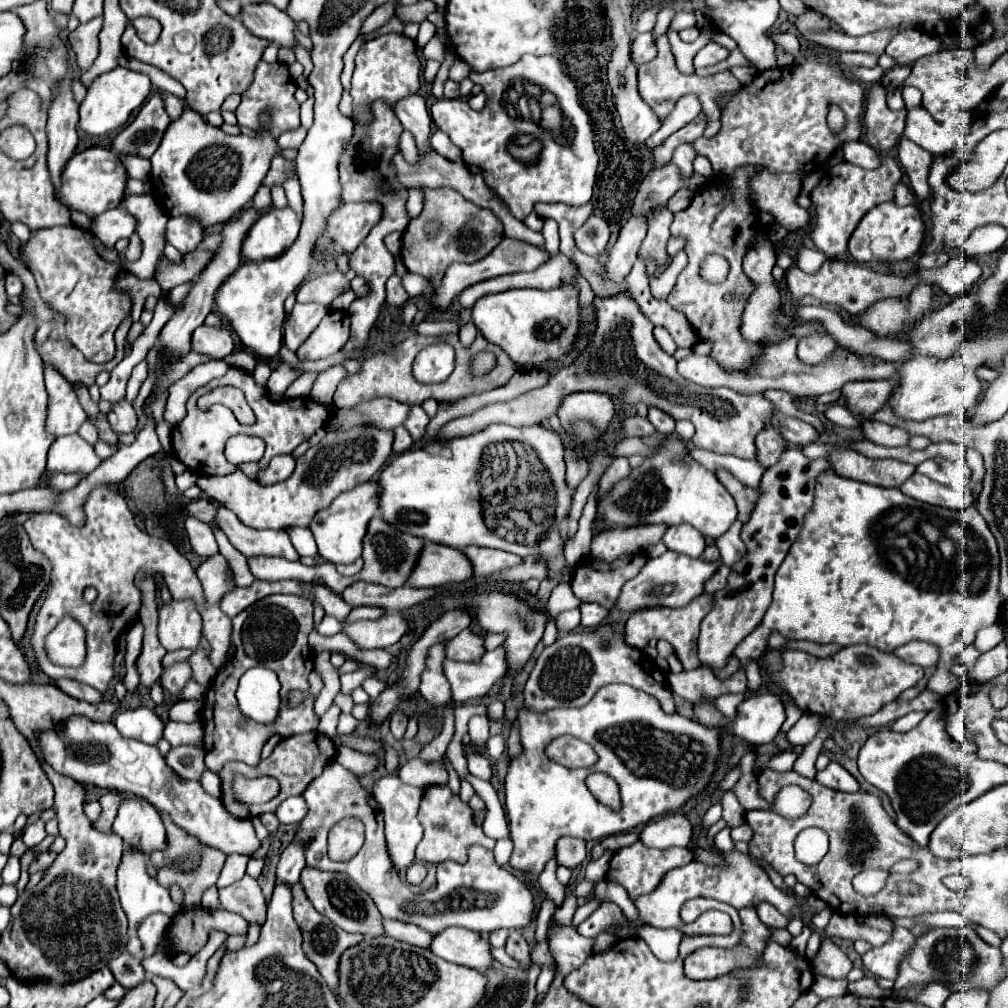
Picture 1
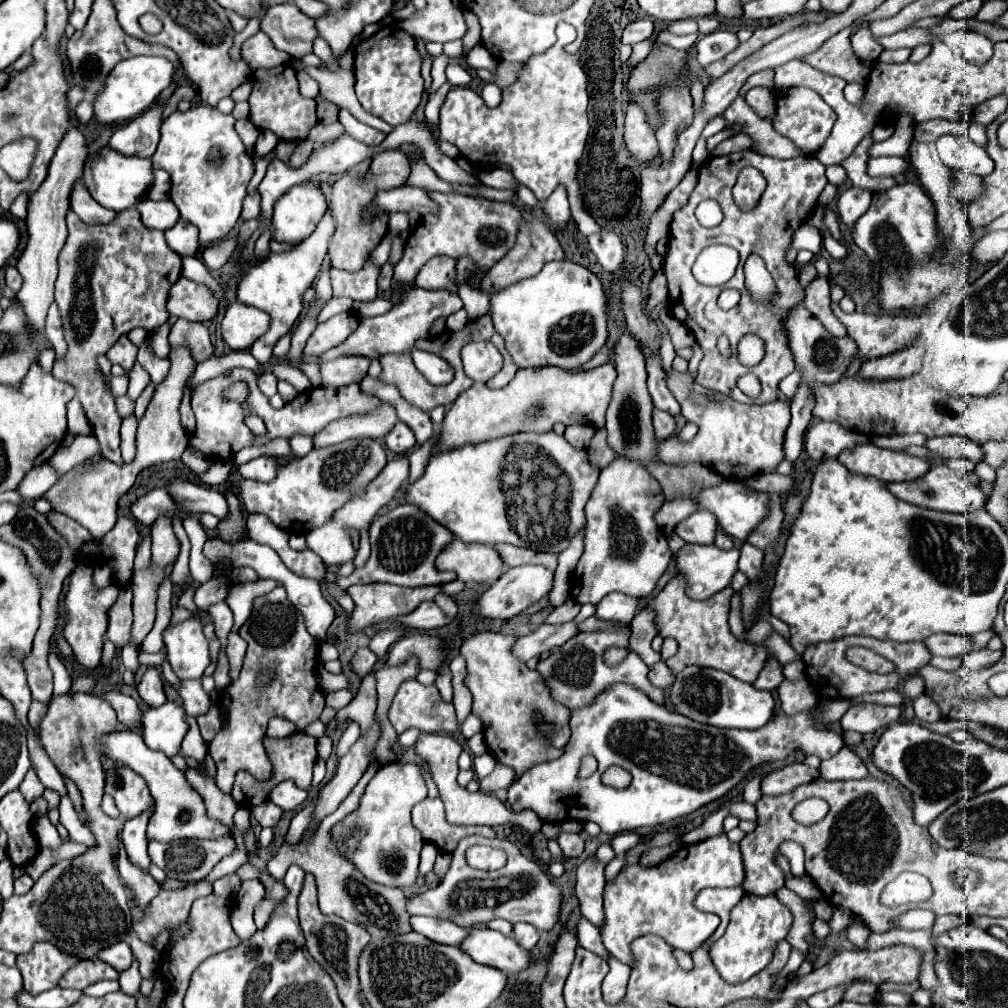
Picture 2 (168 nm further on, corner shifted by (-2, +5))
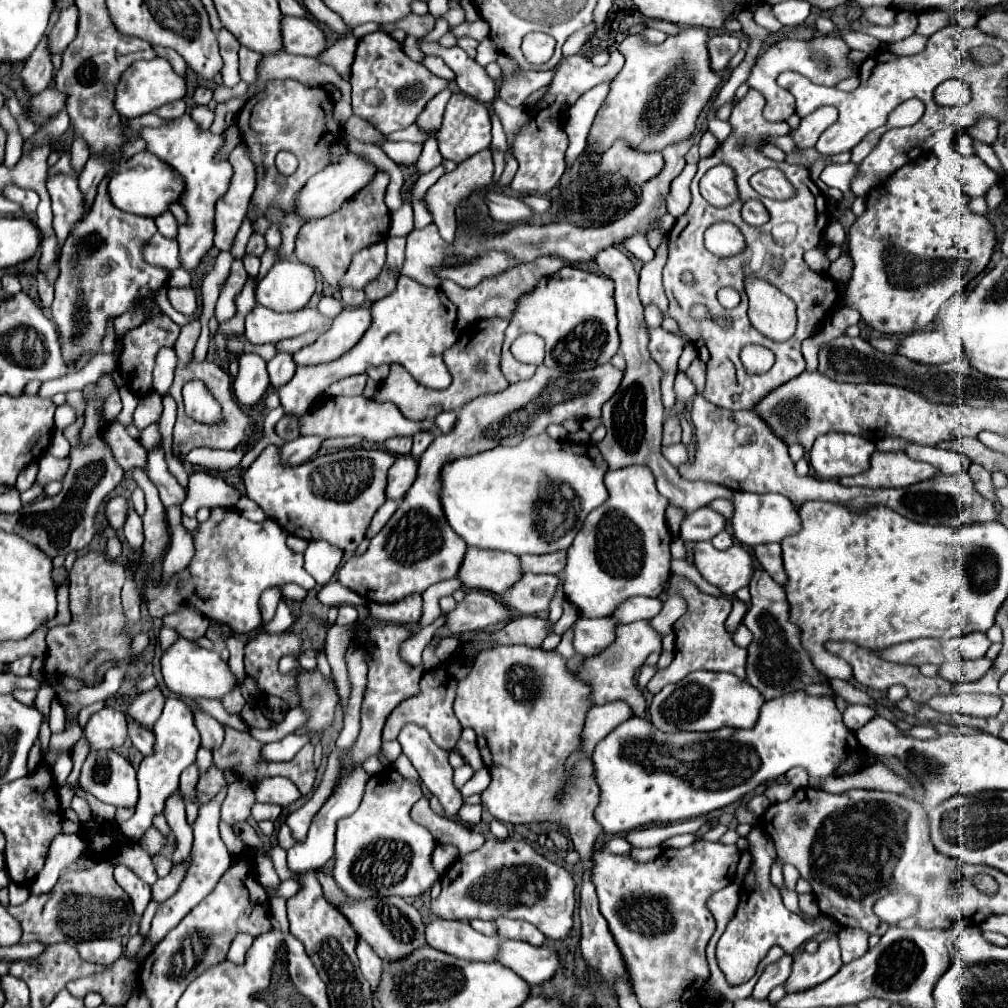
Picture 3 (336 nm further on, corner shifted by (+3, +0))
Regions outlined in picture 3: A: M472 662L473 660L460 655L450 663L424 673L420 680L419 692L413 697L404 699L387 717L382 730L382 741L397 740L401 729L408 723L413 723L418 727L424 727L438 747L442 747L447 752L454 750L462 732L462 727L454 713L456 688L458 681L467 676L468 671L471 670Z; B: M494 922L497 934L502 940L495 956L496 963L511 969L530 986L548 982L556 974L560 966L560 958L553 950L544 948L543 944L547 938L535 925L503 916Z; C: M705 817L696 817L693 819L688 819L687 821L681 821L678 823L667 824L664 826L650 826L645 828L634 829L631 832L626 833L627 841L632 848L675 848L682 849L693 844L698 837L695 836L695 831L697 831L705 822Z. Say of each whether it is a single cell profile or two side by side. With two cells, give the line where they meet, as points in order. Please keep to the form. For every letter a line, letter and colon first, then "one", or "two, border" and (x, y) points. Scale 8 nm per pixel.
A: one
B: two, border (502, 940), (504, 938), (513, 938), (524, 940), (534, 946), (542, 945)
C: two, border (693, 834), (681, 833), (673, 835), (662, 845)

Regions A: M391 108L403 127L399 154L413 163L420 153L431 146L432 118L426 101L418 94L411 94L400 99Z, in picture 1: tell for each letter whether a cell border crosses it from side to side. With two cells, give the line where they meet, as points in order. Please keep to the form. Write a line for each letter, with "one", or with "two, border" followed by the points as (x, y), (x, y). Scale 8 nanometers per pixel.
A: two, border (403, 130), (406, 129), (413, 137), (416, 148), (420, 152)

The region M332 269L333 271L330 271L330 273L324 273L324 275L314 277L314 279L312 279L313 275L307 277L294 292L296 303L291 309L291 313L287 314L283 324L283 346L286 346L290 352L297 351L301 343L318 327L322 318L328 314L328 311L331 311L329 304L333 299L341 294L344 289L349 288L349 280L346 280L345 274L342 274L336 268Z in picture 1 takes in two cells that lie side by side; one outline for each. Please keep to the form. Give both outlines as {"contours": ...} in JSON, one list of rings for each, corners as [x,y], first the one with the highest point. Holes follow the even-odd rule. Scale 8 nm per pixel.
{"contours":[[[[336,268],[330,273],[324,273],[320,277],[313,275],[303,280],[297,291],[294,292],[296,303],[318,303],[327,305],[341,294],[344,289],[349,288],[349,280]]],[[[295,303],[283,324],[283,346],[286,346],[290,352],[297,351],[328,311],[331,309],[327,305]]]]}

